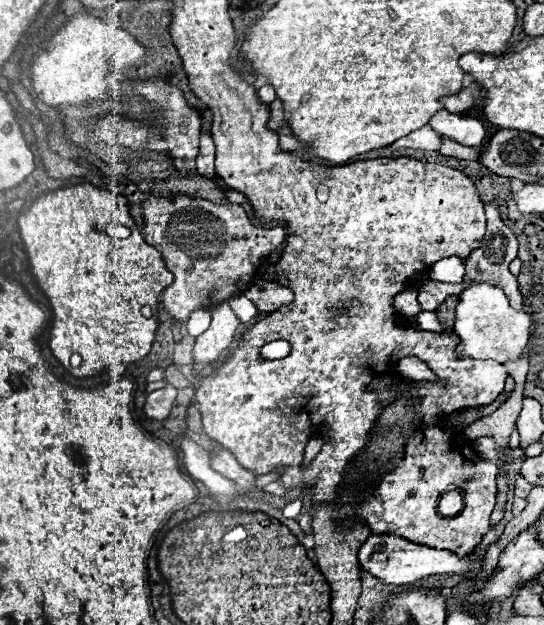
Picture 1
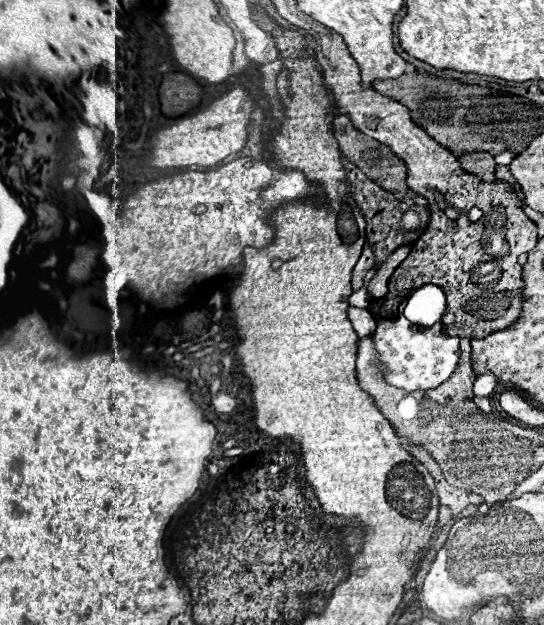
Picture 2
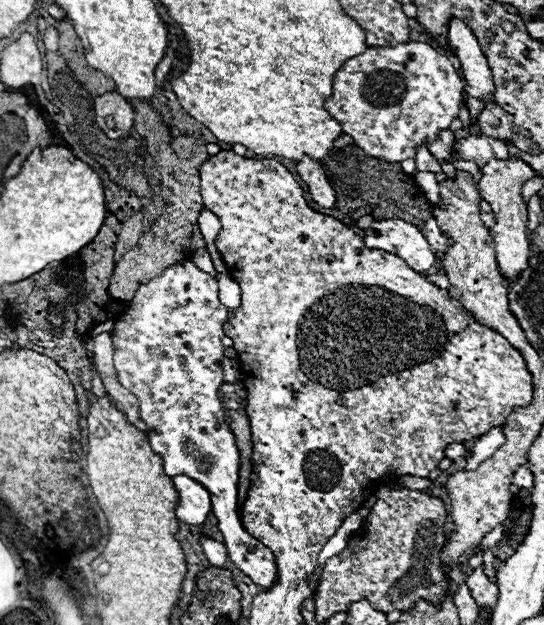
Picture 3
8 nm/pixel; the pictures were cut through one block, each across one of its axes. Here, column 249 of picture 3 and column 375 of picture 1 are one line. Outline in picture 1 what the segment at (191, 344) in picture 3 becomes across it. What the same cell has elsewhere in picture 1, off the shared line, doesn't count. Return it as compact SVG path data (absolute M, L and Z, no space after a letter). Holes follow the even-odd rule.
M372 534L368 540L360 546L358 552L360 566L368 570L372 576L376 576L384 584L412 584L426 576L466 576L478 578L482 574L484 556L478 556L476 552L460 558L450 550L436 550L422 544L412 544L410 540L396 536L396 534Z

